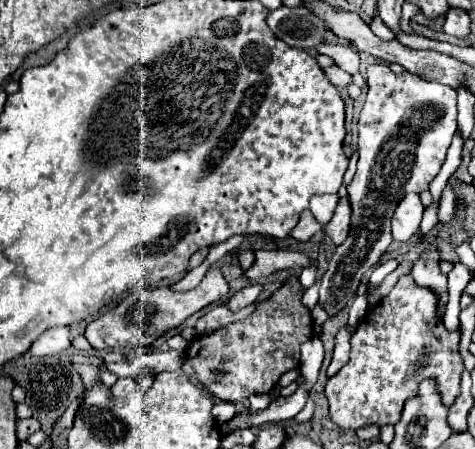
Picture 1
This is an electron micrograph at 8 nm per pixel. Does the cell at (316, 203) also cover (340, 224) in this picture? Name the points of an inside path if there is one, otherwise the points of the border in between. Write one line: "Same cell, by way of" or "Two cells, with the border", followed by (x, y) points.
Two cells, with the border (323, 225), (326, 225), (332, 219), (336, 206), (338, 205), (338, 202), (341, 198)

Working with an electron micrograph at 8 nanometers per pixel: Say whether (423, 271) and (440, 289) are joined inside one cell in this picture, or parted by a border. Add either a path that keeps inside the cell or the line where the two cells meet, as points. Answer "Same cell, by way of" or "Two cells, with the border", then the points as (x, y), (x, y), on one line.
Same cell, by way of (433, 279)

